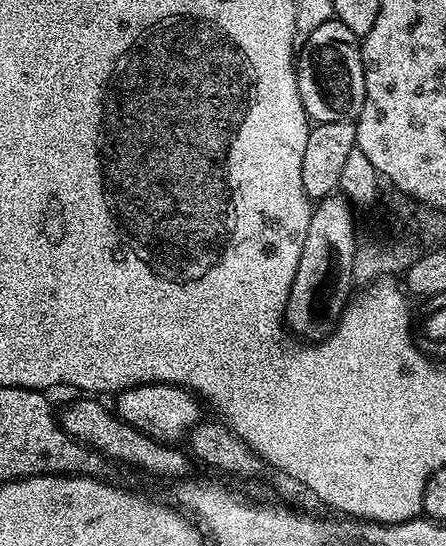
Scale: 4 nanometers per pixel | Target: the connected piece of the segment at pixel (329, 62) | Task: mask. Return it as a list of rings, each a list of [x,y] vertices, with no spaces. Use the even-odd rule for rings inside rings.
[[[334,18],[323,22],[319,30],[311,30],[302,44],[295,56],[297,85],[310,121],[322,124],[356,118],[365,101],[365,71],[358,36]]]

